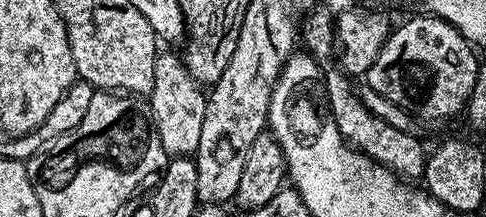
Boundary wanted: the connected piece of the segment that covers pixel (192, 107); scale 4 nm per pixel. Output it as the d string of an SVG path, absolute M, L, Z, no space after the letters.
M171 52L156 55L155 81L149 93L149 115L155 122L155 129L161 138L161 146L168 157L194 157L197 142L201 142L201 125L205 122L207 97L201 85L189 74L182 59Z

